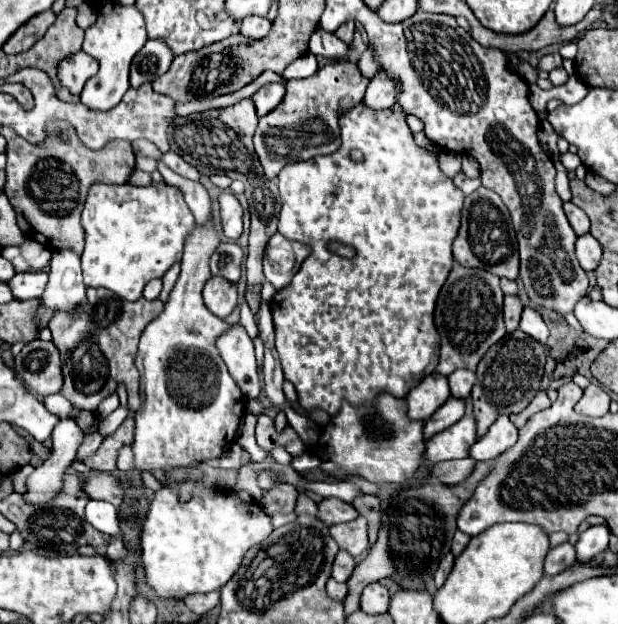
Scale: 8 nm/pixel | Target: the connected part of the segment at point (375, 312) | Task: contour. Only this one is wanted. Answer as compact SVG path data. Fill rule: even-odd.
M359 103L357 107L353 107L351 111L343 113L343 117L339 119L341 130L341 147L331 153L331 155L319 155L315 159L309 161L299 161L293 165L283 167L283 171L279 173L279 191L281 191L281 199L283 199L283 207L279 213L279 233L291 241L299 241L303 245L311 247L311 255L301 263L301 269L295 273L293 281L275 293L275 297L271 299L271 313L273 313L273 323L275 323L275 345L277 345L277 353L283 365L283 373L285 379L289 379L299 395L299 405L305 411L313 411L313 409L323 409L327 411L331 417L339 413L343 401L349 401L351 405L371 405L381 393L389 393L397 399L403 399L413 387L415 387L422 379L421 373L425 371L425 367L431 361L433 349L435 345L439 345L439 335L435 331L433 325L433 309L435 309L435 301L437 295L453 267L453 241L457 237L459 231L459 223L461 223L461 209L463 209L463 191L457 189L453 185L453 181L449 177L445 177L439 171L437 165L437 157L425 153L421 147L415 145L411 129L405 123L405 111L403 109L385 109L385 111L373 111L369 107L365 107L363 103ZM351 149L359 149L363 153L363 161L353 161L349 157ZM329 243L341 243L347 247L355 249L355 255L351 259L341 257L337 253L333 253L329 249Z

